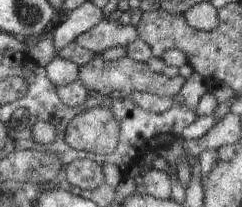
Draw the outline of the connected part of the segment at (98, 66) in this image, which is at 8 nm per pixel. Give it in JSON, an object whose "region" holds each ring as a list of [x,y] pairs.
{"region":[[[101,54],[95,56],[84,65],[78,68],[79,82],[83,83],[88,90],[96,90],[102,96],[110,96],[114,99],[126,99],[131,97],[133,92],[150,92],[155,96],[174,97],[186,81],[181,75],[169,78],[161,72],[152,72],[147,63],[133,60],[129,56],[122,57],[116,61],[107,61]]]}

